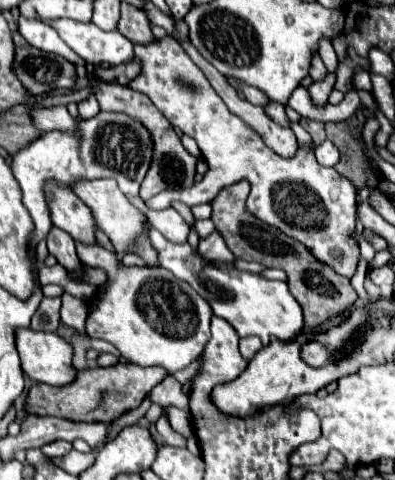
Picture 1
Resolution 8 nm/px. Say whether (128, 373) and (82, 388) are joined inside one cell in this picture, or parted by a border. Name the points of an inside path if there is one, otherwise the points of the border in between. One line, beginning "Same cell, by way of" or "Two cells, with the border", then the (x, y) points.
Same cell, by way of (101, 382)

